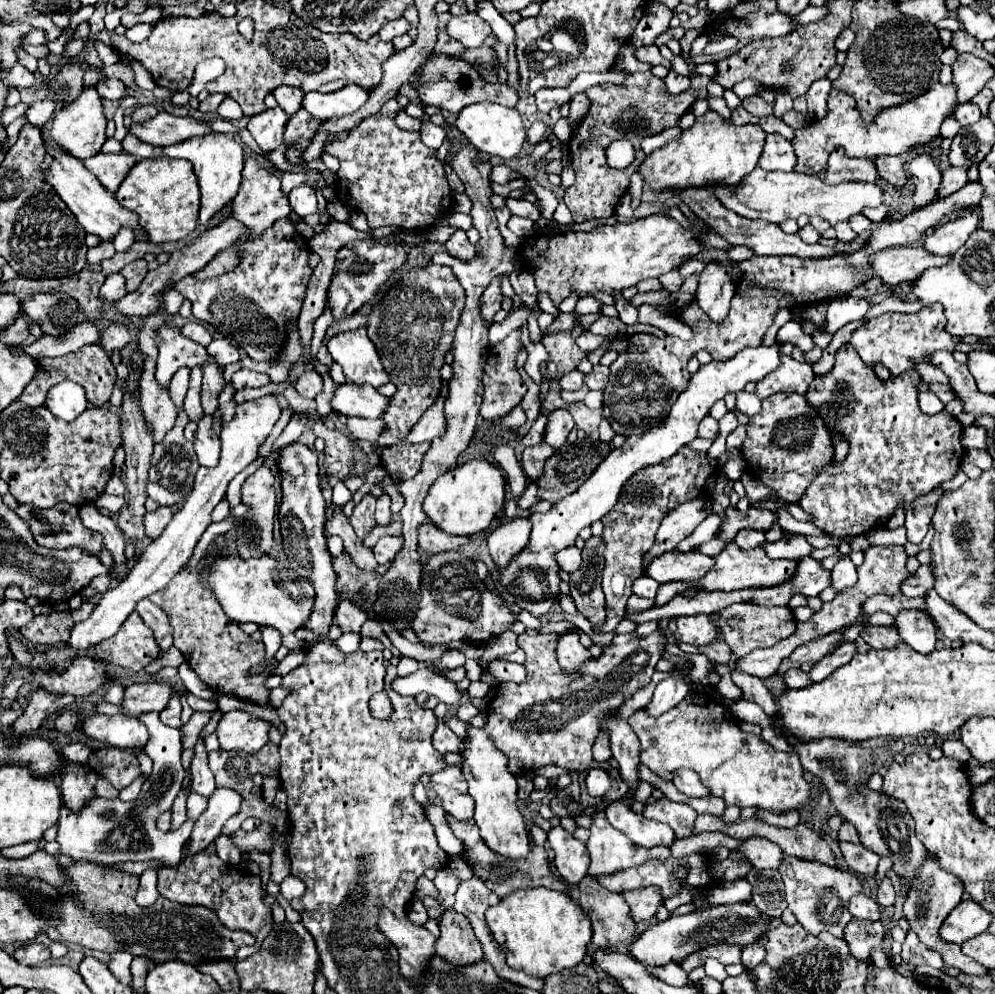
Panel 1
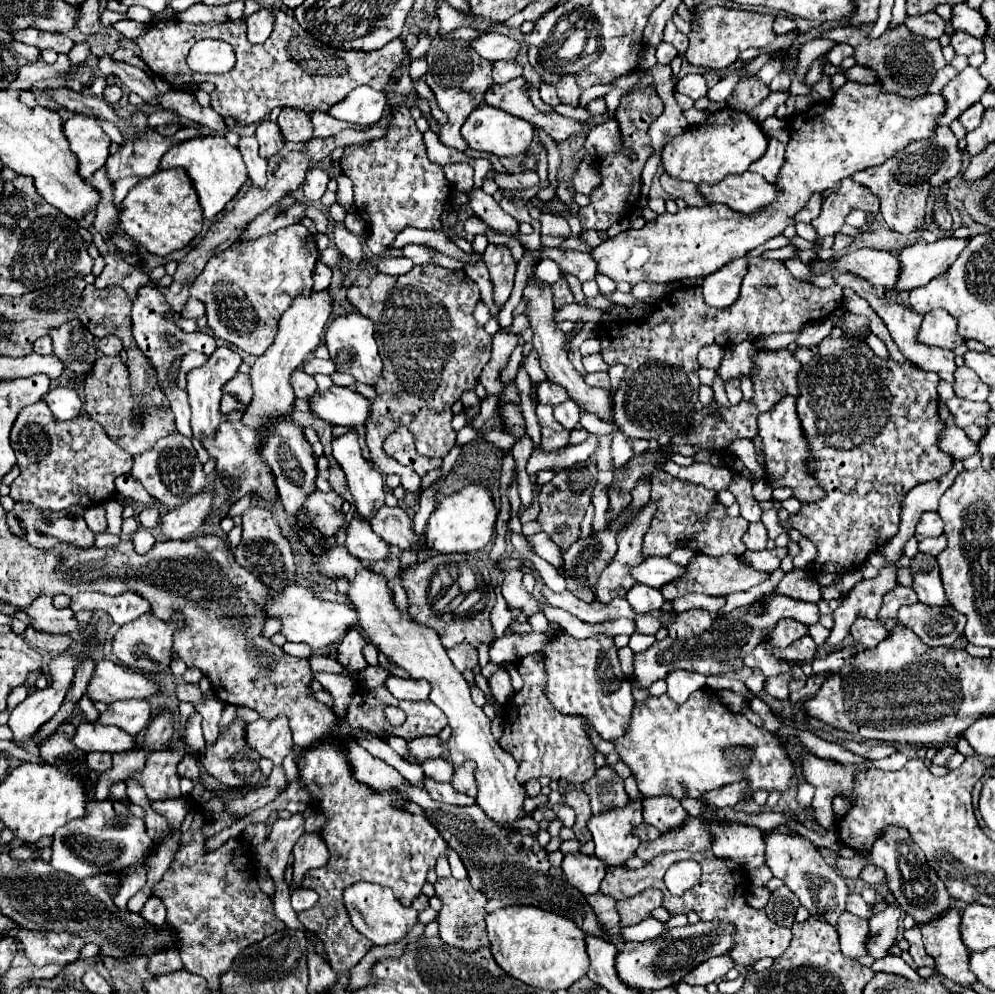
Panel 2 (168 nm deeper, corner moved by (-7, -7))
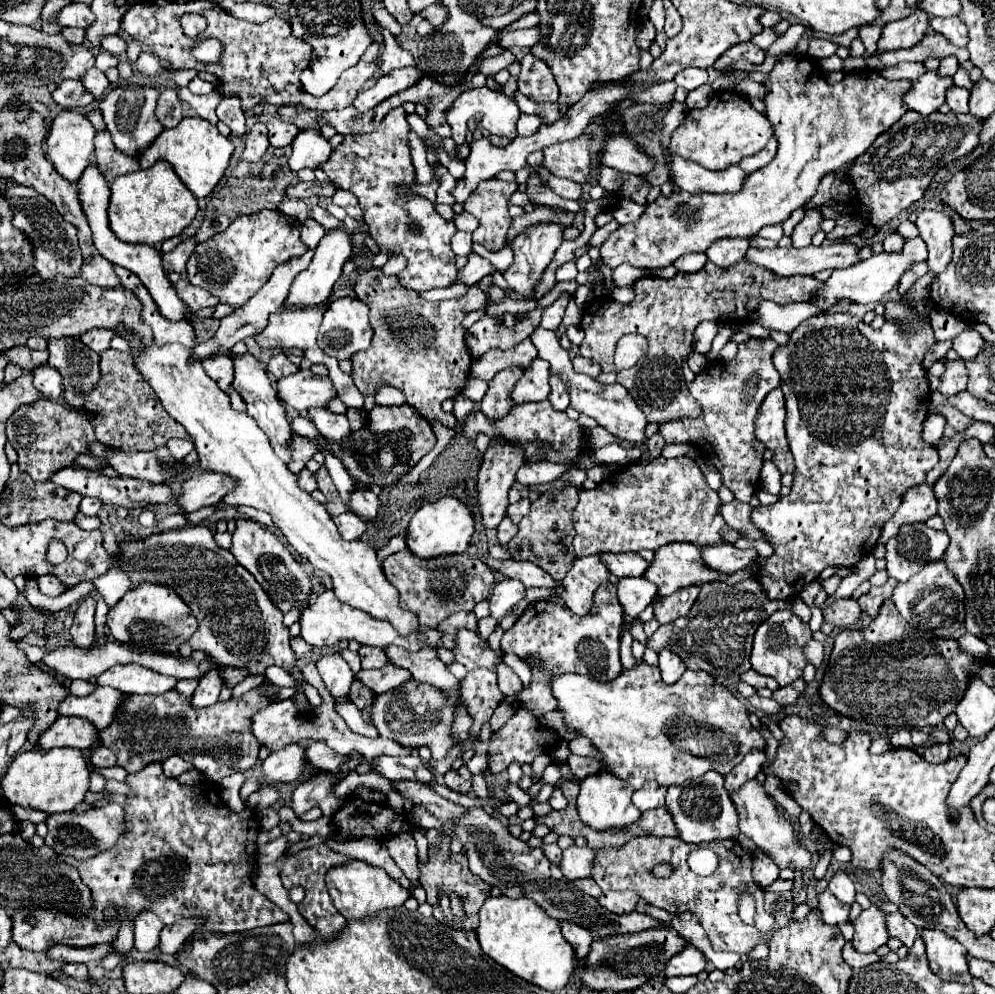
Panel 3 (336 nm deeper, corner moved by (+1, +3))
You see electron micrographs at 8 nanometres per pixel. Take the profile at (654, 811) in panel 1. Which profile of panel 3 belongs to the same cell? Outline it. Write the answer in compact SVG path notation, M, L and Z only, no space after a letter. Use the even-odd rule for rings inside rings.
M654 780L646 782L640 790L636 790L632 794L632 804L638 808L638 810L652 810L652 808L658 808L658 806L664 806L664 796L666 796L666 788L656 784Z

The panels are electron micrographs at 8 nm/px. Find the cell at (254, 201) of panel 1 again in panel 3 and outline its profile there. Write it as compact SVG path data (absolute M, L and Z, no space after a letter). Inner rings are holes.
M228 96L220 102L220 106L216 108L218 118L232 130L232 134L242 136L246 132L246 116L240 104L240 96Z

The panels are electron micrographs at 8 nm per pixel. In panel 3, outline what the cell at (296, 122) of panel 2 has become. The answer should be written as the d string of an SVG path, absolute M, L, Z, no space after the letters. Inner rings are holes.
M272 118L266 122L266 126L268 126L270 146L274 146L274 148L284 148L284 146L292 144L296 134L300 132L292 122L286 122L282 118Z

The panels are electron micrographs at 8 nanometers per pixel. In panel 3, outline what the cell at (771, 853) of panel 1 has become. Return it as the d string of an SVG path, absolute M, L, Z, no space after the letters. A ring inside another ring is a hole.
M706 772L704 776L696 780L686 780L684 784L678 784L678 786L668 786L666 808L674 820L678 838L688 844L702 844L702 842L712 842L718 838L736 840L740 834L736 808L728 796L728 790L724 788L722 774Z

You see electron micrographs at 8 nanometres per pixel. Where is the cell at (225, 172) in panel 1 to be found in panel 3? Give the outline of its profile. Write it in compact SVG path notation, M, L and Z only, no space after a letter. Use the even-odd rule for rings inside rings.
M186 116L172 130L164 130L148 146L148 150L140 158L140 168L150 168L154 166L156 160L165 159L172 164L176 174L190 188L190 192L194 192L196 198L206 198L212 192L212 188L220 182L224 170L228 168L232 152L234 152L234 144L226 136L222 136L216 126L212 126L204 118Z

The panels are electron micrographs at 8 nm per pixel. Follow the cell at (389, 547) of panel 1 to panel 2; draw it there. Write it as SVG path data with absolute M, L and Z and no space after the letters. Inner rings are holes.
M358 516L348 526L346 548L350 554L354 554L362 560L368 560L368 562L390 558L388 544L378 534L374 534L372 528L368 528L368 522L364 522Z

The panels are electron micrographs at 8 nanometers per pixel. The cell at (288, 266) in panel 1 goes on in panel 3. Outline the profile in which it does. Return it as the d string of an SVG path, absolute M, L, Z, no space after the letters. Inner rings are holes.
M260 210L256 214L236 216L224 232L196 246L188 260L188 278L192 284L220 296L222 302L242 306L268 282L268 276L272 276L278 264L308 250L300 240L298 226L302 226L298 220L280 210Z

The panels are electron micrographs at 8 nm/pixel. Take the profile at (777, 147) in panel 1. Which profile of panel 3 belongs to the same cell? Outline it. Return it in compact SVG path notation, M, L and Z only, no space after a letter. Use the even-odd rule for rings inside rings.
M772 138L772 140L766 144L766 148L760 150L756 156L744 158L744 160L740 162L740 168L742 168L746 174L764 168L764 166L766 166L774 156L776 156L776 146L778 146L778 142L776 142L776 138Z

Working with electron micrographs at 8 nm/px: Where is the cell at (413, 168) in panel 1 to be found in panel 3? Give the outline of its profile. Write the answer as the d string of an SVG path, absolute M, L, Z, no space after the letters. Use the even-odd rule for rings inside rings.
M402 106L390 110L380 122L378 130L366 136L354 136L332 150L332 156L320 164L320 170L340 188L350 190L360 200L364 210L364 222L370 228L372 238L380 246L380 250L406 256L408 264L404 272L398 272L398 282L410 290L422 292L432 288L448 288L456 282L456 254L450 248L450 240L456 234L456 226L450 220L444 220L434 204L420 196L398 196L398 186L408 184L414 186L416 170L410 158L408 146L408 122ZM408 224L420 224L420 232L412 236L408 232Z

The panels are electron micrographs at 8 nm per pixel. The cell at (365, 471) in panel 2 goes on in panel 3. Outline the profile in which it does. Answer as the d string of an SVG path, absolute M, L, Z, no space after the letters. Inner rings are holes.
M328 406L312 408L312 410L308 410L308 416L314 422L314 426L318 428L318 432L326 440L334 440L336 444L340 444L340 440L344 440L350 432L348 418L344 414L334 414Z

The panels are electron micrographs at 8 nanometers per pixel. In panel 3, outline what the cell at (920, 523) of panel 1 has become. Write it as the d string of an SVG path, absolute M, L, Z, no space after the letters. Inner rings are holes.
M918 484L908 488L902 496L900 508L894 512L894 516L884 524L880 532L880 542L886 544L892 536L896 536L900 524L914 524L914 522L926 522L930 516L936 514L938 500L934 496L932 486Z

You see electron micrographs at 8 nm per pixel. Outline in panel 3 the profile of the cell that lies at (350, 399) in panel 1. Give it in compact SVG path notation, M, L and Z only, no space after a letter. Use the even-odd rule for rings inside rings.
M298 370L292 376L284 376L276 382L278 398L284 404L290 404L300 414L306 414L314 406L326 406L336 388L328 376L316 376L310 370Z

